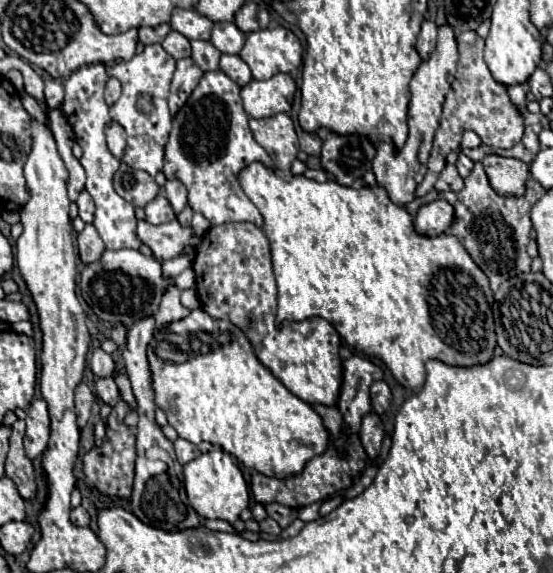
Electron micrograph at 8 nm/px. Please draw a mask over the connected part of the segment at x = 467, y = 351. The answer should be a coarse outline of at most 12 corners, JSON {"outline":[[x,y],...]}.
{"outline":[[239,181],[285,319],[405,389],[493,359],[493,293],[385,189]]}

